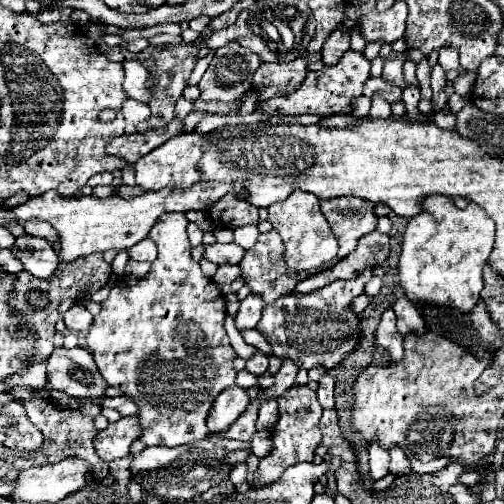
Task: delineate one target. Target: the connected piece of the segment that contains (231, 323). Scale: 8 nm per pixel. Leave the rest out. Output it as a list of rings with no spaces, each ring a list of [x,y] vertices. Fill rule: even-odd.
[[[226,313],[224,327],[237,355],[245,360],[249,359],[255,352],[255,347],[248,345],[244,341],[239,330],[236,328],[234,318],[228,313]]]

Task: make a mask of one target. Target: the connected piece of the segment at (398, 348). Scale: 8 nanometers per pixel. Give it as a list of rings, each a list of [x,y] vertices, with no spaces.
[[[385,309],[381,315],[381,321],[375,331],[375,343],[377,347],[385,349],[385,353],[393,363],[399,363],[403,359],[403,339],[397,333],[395,313],[391,309]]]

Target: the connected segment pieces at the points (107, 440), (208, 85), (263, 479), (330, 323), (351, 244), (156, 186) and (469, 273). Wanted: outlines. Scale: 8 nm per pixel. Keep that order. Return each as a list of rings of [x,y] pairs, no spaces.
[[[137,415],[133,417],[121,417],[115,423],[109,423],[107,429],[99,431],[93,439],[95,451],[101,457],[101,461],[111,463],[113,459],[121,459],[129,455],[129,447],[133,439],[139,437],[139,423]]]
[[[237,41],[217,49],[203,79],[199,81],[199,99],[221,103],[237,101],[251,87],[253,71],[257,71],[259,65],[261,61],[257,55],[245,51],[245,47]]]
[[[293,385],[289,387],[281,397],[277,397],[279,403],[279,419],[275,427],[271,429],[271,439],[273,439],[273,449],[269,455],[259,459],[257,473],[253,475],[255,485],[269,485],[279,479],[279,475],[295,463],[303,461],[313,461],[315,457],[315,447],[321,443],[321,431],[319,431],[319,419],[321,419],[321,405],[317,401],[315,391],[311,391],[305,385]]]
[[[365,267],[365,271],[357,275],[357,279],[333,281],[313,295],[289,293],[271,305],[265,305],[263,317],[257,323],[257,331],[263,333],[263,337],[269,341],[273,355],[281,359],[289,357],[303,369],[311,369],[315,365],[325,365],[327,369],[335,367],[341,359],[345,359],[345,355],[355,349],[355,339],[359,337],[357,323],[361,315],[349,315],[345,307],[349,307],[353,297],[363,293],[363,287],[371,277],[373,267]]]
[[[337,197],[337,199],[319,201],[319,205],[321,205],[321,213],[329,221],[339,241],[339,253],[333,263],[349,255],[357,247],[359,237],[375,231],[377,227],[375,203],[369,203],[365,199]]]
[[[183,133],[177,139],[169,139],[167,143],[163,143],[161,147],[153,149],[149,155],[145,155],[145,159],[139,159],[135,163],[135,179],[137,185],[143,187],[145,191],[159,191],[163,187],[191,187],[193,183],[201,181],[203,173],[197,169],[197,163],[205,151],[205,147],[213,145],[215,139],[211,139],[211,135],[203,135],[203,133]]]
[[[429,195],[429,199],[425,201],[425,211],[409,221],[403,237],[403,251],[399,257],[401,289],[415,305],[437,305],[457,311],[471,311],[479,303],[479,293],[483,289],[481,273],[493,249],[493,237],[495,223],[477,205],[471,203],[465,209],[457,209],[443,195]]]

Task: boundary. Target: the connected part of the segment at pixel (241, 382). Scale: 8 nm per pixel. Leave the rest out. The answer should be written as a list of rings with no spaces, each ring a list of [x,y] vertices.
[[[245,369],[238,371],[236,375],[235,383],[242,388],[247,389],[253,387],[256,382],[257,382],[256,376],[249,373]]]

